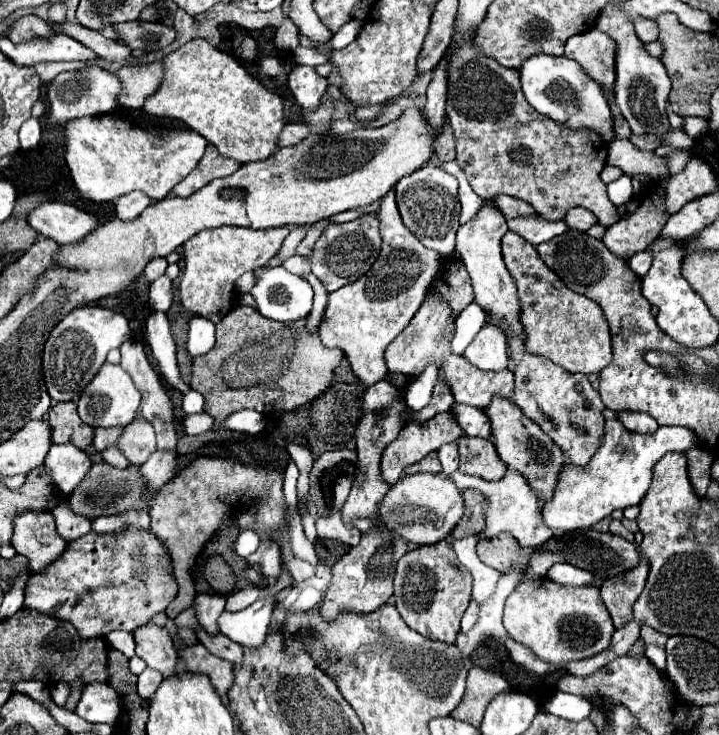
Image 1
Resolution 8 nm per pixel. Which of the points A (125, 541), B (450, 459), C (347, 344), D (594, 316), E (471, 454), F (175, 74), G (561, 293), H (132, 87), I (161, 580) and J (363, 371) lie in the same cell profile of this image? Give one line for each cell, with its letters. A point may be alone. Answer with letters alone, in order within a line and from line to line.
A I
B
C J
D G
E
F
H

